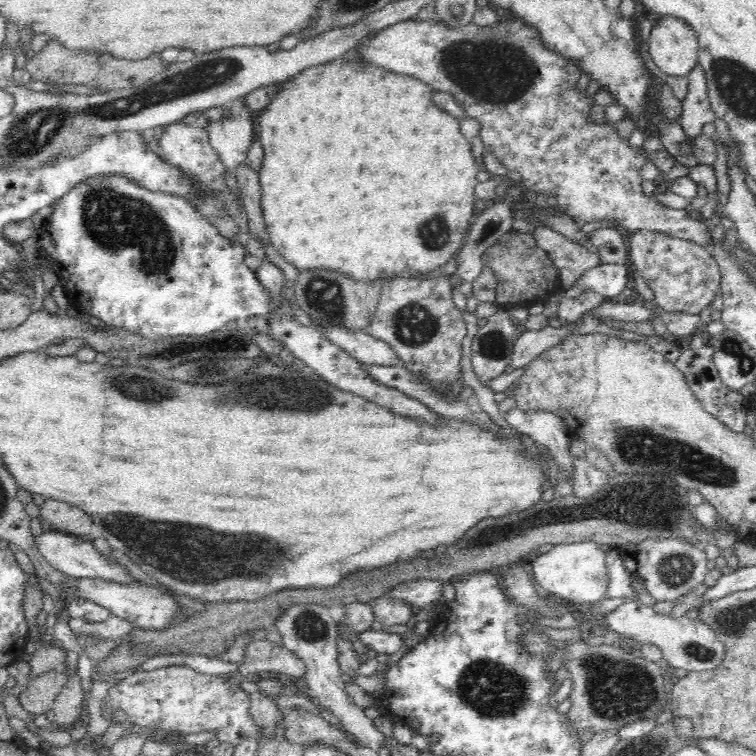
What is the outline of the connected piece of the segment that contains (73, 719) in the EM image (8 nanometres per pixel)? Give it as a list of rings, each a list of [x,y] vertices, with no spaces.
[[[68,651],[65,654],[68,655],[64,656],[64,662],[59,667],[65,676],[65,682],[51,707],[55,712],[53,723],[60,728],[67,724],[74,725],[79,720],[84,692],[80,685],[75,656]]]

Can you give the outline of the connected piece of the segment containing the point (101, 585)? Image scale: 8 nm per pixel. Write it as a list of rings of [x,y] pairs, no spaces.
[[[76,578],[74,590],[77,598],[99,604],[112,611],[113,615],[129,620],[136,628],[164,628],[175,621],[174,614],[179,606],[170,593],[160,593],[156,587],[142,583],[126,587],[101,578]]]

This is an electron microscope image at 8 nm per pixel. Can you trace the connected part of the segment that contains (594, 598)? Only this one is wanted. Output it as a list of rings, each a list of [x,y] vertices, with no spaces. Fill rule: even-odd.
[[[578,542],[576,544],[554,545],[547,553],[542,553],[533,561],[533,575],[537,582],[544,590],[551,594],[562,597],[572,602],[580,602],[582,604],[596,604],[607,597],[607,592],[611,583],[607,554],[600,548],[600,545],[594,542]]]

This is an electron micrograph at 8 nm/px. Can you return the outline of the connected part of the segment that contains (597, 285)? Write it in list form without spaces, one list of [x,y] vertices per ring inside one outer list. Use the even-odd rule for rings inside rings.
[[[607,264],[598,266],[582,276],[582,280],[572,289],[568,289],[562,296],[569,300],[582,297],[584,289],[594,291],[603,298],[611,300],[620,295],[631,285],[630,266],[622,264]]]

